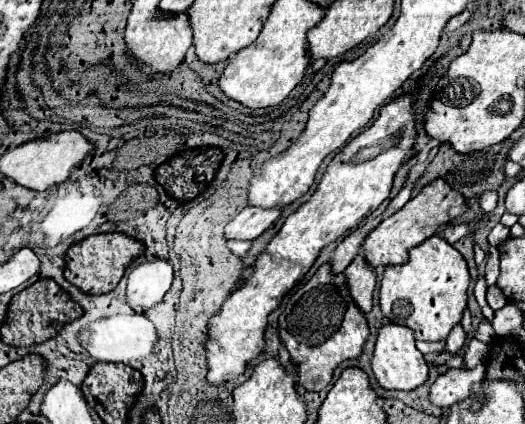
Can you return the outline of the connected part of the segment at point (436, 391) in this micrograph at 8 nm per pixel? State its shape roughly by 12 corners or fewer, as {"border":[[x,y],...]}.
{"border":[[484,363],[448,369],[434,381],[430,401],[452,407],[482,383]]}

